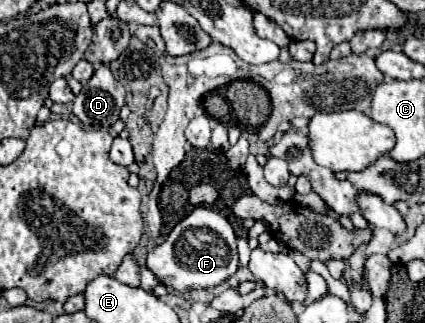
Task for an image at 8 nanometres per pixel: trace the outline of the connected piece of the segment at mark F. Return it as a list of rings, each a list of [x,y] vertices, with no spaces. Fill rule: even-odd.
[[[201,205],[181,219],[161,245],[147,253],[147,267],[163,285],[169,285],[179,293],[191,289],[213,289],[227,281],[239,267],[233,227],[217,211]]]

